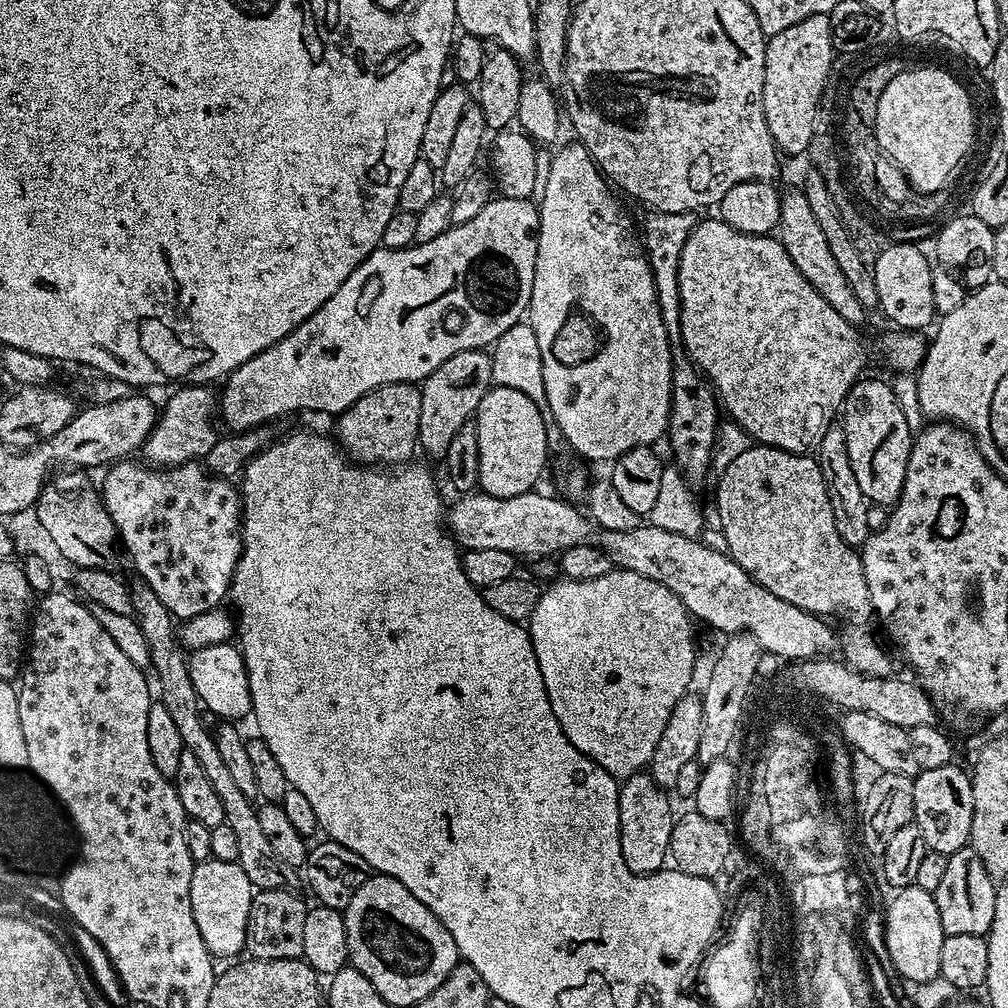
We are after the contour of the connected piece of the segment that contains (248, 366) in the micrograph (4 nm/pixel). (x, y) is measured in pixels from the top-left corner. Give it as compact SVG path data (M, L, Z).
M493 198L488 201L487 206L481 212L474 214L474 218L470 218L470 222L453 224L451 228L438 234L438 238L433 238L430 242L415 243L412 247L402 250L377 248L363 260L358 266L358 270L354 270L354 274L350 274L350 278L346 278L346 282L342 282L342 286L338 286L336 293L327 302L318 306L318 310L314 310L314 314L310 314L310 318L306 318L306 322L299 324L294 331L286 334L286 338L282 338L274 346L262 350L262 354L250 358L250 362L242 362L242 366L238 366L227 376L222 384L224 393L221 391L218 396L218 416L223 427L225 429L228 427L229 433L244 432L248 428L267 425L272 422L268 420L276 420L279 416L288 416L291 412L333 412L333 414L339 414L350 406L354 406L354 402L358 402L358 398L370 394L370 390L374 390L378 386L422 382L430 374L434 374L434 370L438 370L438 366L442 366L442 362L446 362L446 358L454 358L454 354L462 354L466 350L474 350L475 348L484 350L494 345L497 340L502 338L502 334L505 334L506 330L510 330L512 326L525 319L534 290L536 234L539 231L540 209L532 203L531 199Z

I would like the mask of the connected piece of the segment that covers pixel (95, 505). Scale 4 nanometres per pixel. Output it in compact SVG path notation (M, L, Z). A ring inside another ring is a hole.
M61 470L45 482L34 509L42 525L46 526L55 544L76 568L97 568L98 570L113 571L116 564L116 548L118 552L118 537L116 527L110 514L104 509L101 493L92 485L92 480L84 470Z

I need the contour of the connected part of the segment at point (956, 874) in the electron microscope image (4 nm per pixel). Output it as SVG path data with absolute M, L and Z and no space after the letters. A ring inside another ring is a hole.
M969 846L958 850L946 862L946 875L935 892L938 918L942 918L942 930L945 936L954 934L974 934L987 937L994 922L996 909L996 890L998 884L986 866L982 866L982 858L978 858L975 850Z

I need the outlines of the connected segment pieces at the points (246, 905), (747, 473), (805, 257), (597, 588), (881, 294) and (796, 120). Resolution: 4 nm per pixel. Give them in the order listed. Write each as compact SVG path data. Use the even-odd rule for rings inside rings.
M208 859L193 863L190 874L190 906L194 922L198 922L198 934L202 934L202 942L206 942L213 957L236 958L245 951L246 926L253 895L254 887L237 862Z
M753 446L739 454L730 466L726 466L725 472L718 476L716 482L716 516L720 519L718 521L720 533L726 538L726 551L734 562L738 562L738 566L742 566L742 570L746 570L746 574L750 574L750 578L754 578L754 582L766 586L766 590L770 590L770 594L775 594L777 598L782 598L782 602L790 602L790 606L798 606L821 618L849 616L852 619L849 621L852 622L868 622L864 620L873 619L870 590L866 586L866 574L862 570L859 551L842 542L842 537L838 535L838 529L834 526L834 510L830 510L830 494L826 490L822 470L811 455L787 452L781 448Z
M802 190L796 192L784 192L780 202L780 222L778 225L778 239L781 246L790 254L790 262L798 266L798 274L846 318L846 322L860 326L863 320L870 316L869 309L858 302L854 295L854 290L850 290L850 282L846 282L846 274L838 267L838 262L834 259L834 254L830 254L830 245L826 243L826 233L822 226L818 226L818 218L814 218L814 210L810 210L810 202Z
M613 570L602 574L602 578L593 580L566 580L560 584L553 583L553 588L545 587L540 594L540 601L534 610L532 619L527 621L526 627L532 638L534 654L538 658L538 666L542 670L544 685L550 698L550 706L562 726L568 741L579 752L586 754L602 770L606 770L617 781L623 782L636 772L643 772L651 765L652 755L658 746L658 738L662 738L662 730L666 730L666 722L674 710L674 706L682 697L689 695L688 683L692 680L692 667L696 664L696 640L692 637L693 617L686 610L686 606L674 594L674 590L666 590L662 582L654 582L650 578L642 578L642 574Z
M889 243L878 254L871 270L874 286L878 286L878 308L879 311L884 311L885 318L892 323L889 325L900 330L924 330L920 328L933 323L937 315L932 281L933 265L928 264L922 249L915 248L912 244Z
M814 14L810 18L802 18L802 22L786 26L782 34L767 37L764 83L766 126L770 126L776 147L785 157L803 157L818 133L816 107L821 107L823 88L828 82L833 59L828 15Z

